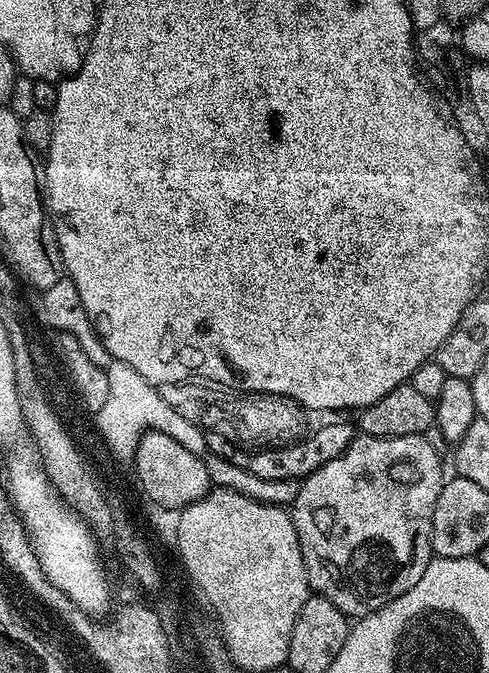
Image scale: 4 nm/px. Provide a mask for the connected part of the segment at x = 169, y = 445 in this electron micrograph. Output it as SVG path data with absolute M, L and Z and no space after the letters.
M149 431L139 443L137 464L143 472L148 492L156 497L156 503L169 505L174 510L183 510L189 504L198 502L213 487L208 473L208 460L201 453L186 450L182 442L174 442L170 434Z

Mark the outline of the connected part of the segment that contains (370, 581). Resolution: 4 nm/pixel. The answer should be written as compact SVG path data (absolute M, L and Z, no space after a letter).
M357 435L357 440L348 449L324 461L324 465L316 471L303 477L299 485L296 498L290 505L290 515L298 542L302 550L302 558L306 566L308 583L313 593L326 597L338 610L349 618L367 616L369 612L377 612L383 604L389 604L394 598L398 598L422 578L429 560L433 559L432 550L432 515L434 514L434 502L438 502L438 494L444 489L446 475L444 468L440 465L440 456L430 441L424 440L423 435L419 436L365 436Z

